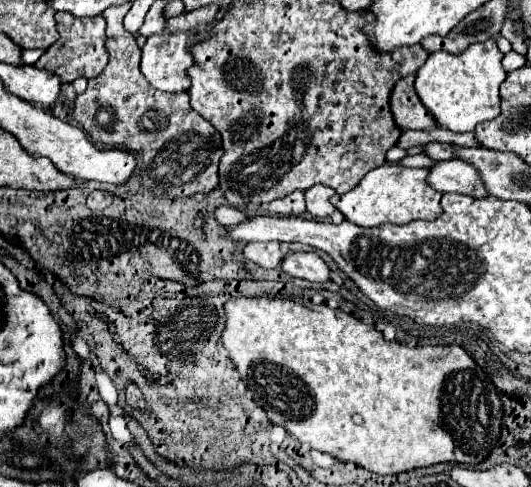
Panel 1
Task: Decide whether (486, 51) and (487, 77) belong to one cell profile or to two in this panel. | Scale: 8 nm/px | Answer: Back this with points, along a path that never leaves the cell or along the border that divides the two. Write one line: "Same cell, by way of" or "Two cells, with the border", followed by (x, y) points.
Same cell, by way of (489, 64)

